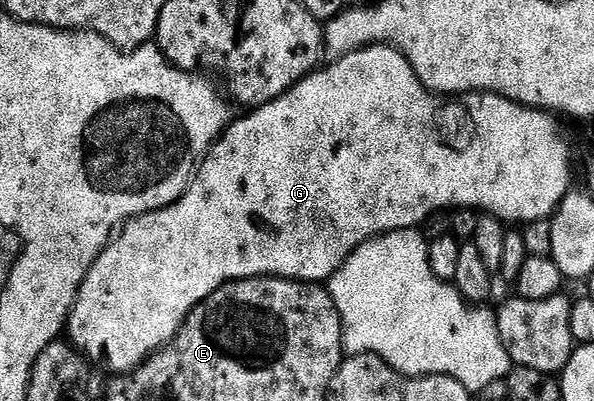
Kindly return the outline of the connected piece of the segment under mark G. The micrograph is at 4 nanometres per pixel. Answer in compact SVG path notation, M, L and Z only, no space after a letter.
M366 46L364 50L340 55L327 66L314 70L309 77L302 82L296 82L286 94L273 102L246 113L249 114L246 118L241 118L238 122L236 119L202 158L193 183L178 202L172 202L162 210L153 210L126 222L120 233L105 247L87 272L67 323L68 341L90 363L98 362L99 365L114 370L112 373L117 376L136 370L156 350L163 349L176 338L179 328L198 304L228 282L238 282L244 278L293 278L296 282L325 284L364 242L370 242L381 234L390 234L392 230L420 227L438 212L460 208L484 212L506 224L528 224L540 222L556 214L557 207L565 195L570 193L569 181L573 178L573 162L569 159L569 142L565 139L564 128L556 122L558 119L550 111L521 106L501 94L474 92L444 98L422 84L409 61L395 46Z

